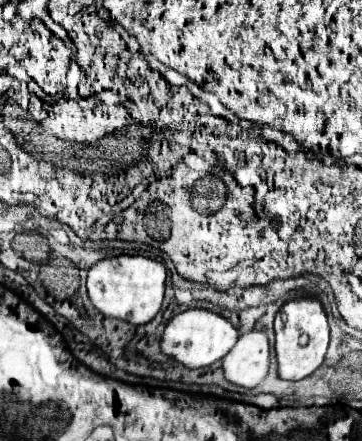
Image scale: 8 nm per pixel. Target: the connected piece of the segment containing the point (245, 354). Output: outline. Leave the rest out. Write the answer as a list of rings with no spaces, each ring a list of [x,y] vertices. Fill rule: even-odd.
[[[261,331],[239,337],[233,351],[223,359],[225,377],[241,387],[261,385],[269,373],[269,339]]]

